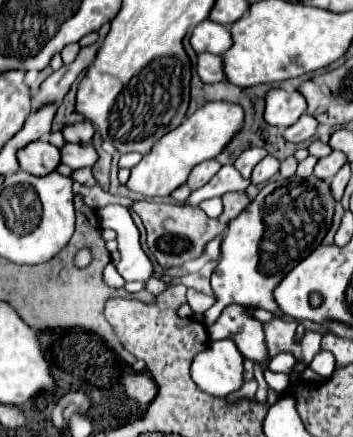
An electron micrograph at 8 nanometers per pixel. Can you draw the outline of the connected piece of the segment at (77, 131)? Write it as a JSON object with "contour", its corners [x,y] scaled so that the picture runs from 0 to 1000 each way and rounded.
{"contour":[[[221,279],[210,288],[187,288],[176,297],[181,316],[198,325],[198,330],[261,330],[261,316],[266,316],[266,288],[255,279]]]}

